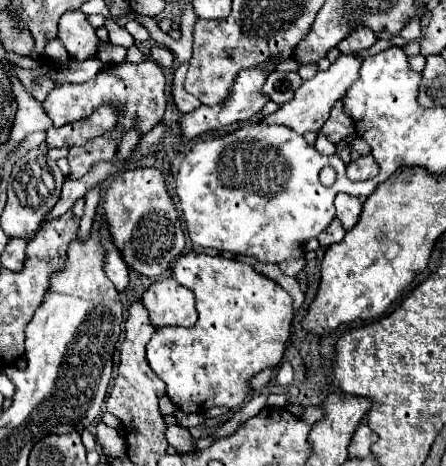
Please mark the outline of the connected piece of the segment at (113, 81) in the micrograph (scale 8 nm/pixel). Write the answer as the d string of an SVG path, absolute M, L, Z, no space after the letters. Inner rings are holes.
M145 60L141 64L131 64L131 62L109 64L109 68L103 68L95 78L91 78L83 84L59 84L59 86L55 86L47 94L43 108L45 108L47 116L53 120L53 126L65 126L69 122L77 122L77 120L91 116L93 110L103 102L109 102L109 104L123 108L123 116L117 122L117 130L127 132L133 126L133 118L137 116L137 128L145 134L155 124L159 124L163 118L163 112L167 106L165 76L153 60Z

